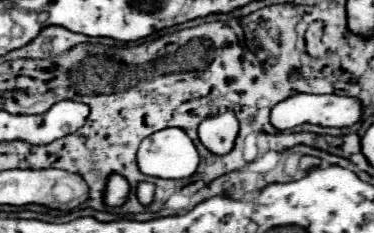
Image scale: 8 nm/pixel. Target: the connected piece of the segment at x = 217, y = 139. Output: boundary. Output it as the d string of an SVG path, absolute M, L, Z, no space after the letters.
M229 110L225 114L217 114L213 118L203 120L199 126L199 140L217 156L229 154L233 150L237 134L239 124L235 120L235 114Z

